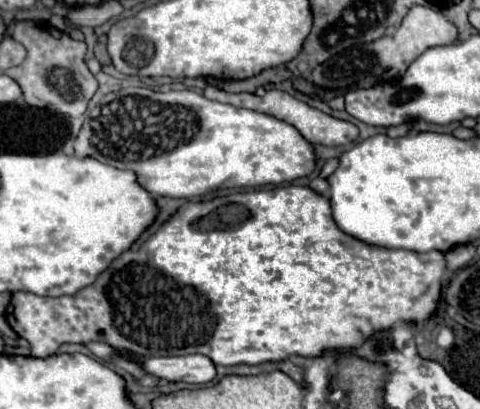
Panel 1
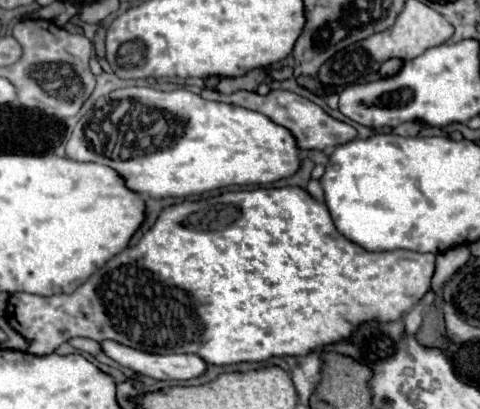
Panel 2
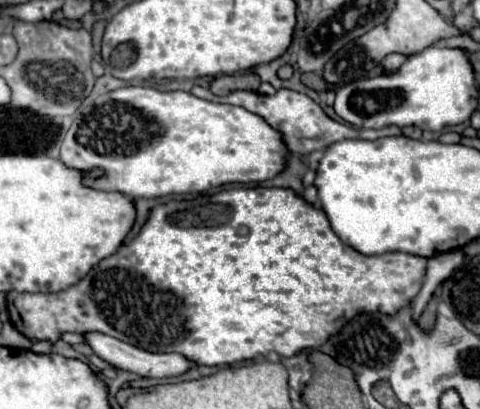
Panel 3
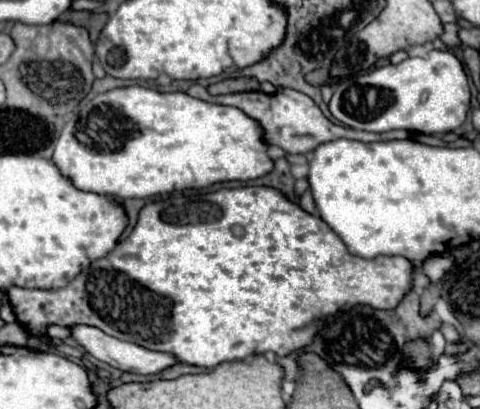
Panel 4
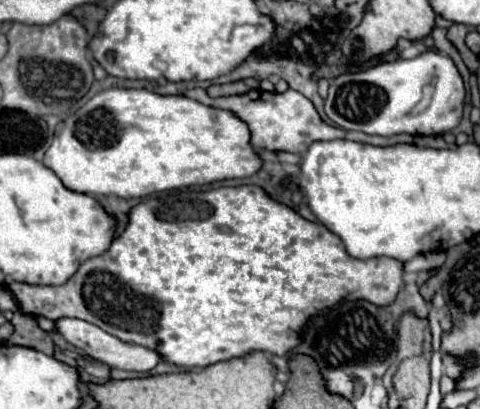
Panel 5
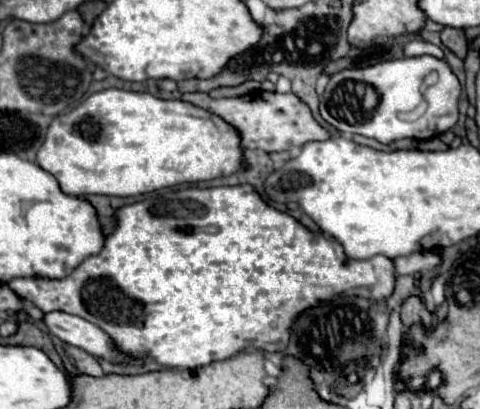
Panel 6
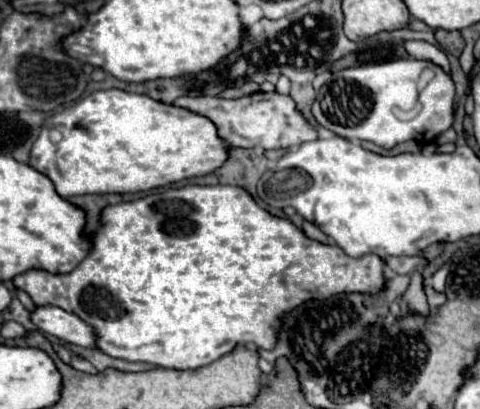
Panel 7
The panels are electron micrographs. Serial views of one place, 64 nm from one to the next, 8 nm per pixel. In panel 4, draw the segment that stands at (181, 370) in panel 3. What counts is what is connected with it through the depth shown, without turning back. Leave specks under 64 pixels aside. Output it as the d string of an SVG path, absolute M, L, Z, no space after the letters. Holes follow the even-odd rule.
M74 326L70 332L72 338L82 344L96 360L106 362L122 372L160 374L162 370L178 364L176 356L168 356L166 352L152 352L138 344L118 340L92 326Z

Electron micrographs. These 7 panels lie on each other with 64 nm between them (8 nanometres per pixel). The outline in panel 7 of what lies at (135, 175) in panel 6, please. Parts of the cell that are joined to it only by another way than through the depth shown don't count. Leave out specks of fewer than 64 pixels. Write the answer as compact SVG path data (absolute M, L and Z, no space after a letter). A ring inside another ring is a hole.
M100 90L100 92L92 92L90 96L82 98L76 106L66 108L62 112L52 114L40 132L40 138L36 140L32 154L30 154L30 166L34 166L38 172L46 174L54 186L56 192L62 198L72 198L72 196L80 196L80 194L136 194L136 192L148 192L160 186L168 186L186 178L196 178L196 176L206 176L212 174L214 170L218 170L220 166L226 164L226 160L230 158L230 144L224 144L224 140L220 140L220 136L216 136L216 124L212 124L212 120L204 120L204 116L196 116L196 112L188 112L186 108L176 108L174 104L164 104L158 102L146 94L130 94L124 90Z

